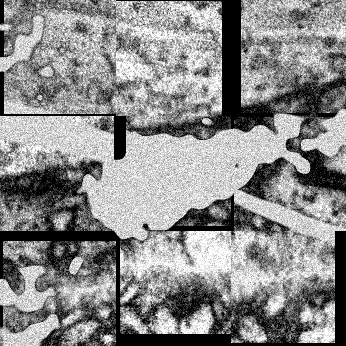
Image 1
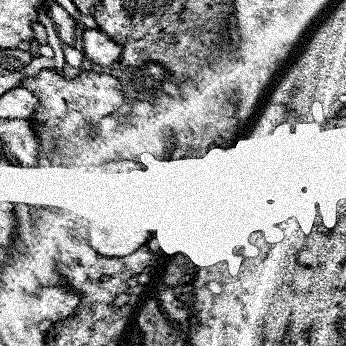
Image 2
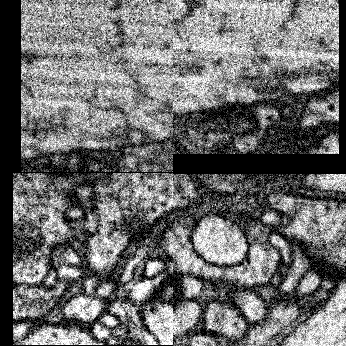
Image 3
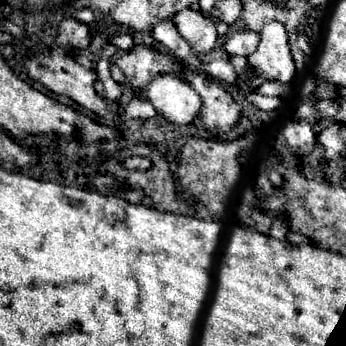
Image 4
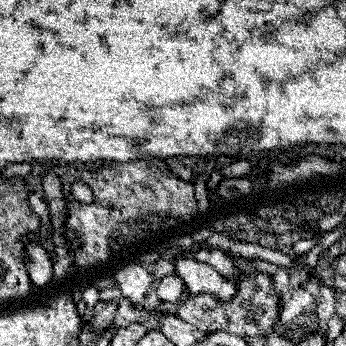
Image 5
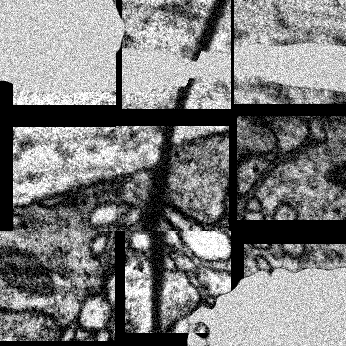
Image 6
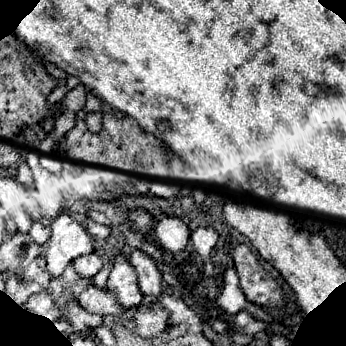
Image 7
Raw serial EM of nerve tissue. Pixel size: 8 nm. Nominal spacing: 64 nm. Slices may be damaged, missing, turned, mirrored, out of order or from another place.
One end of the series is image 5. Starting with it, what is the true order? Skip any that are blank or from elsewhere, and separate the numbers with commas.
5, 7, 4, 3, 1, 2, 6

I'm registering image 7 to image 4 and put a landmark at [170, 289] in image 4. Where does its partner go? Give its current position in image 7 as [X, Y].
[224, 97]

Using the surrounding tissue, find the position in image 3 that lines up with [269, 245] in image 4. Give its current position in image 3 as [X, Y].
[58, 144]

